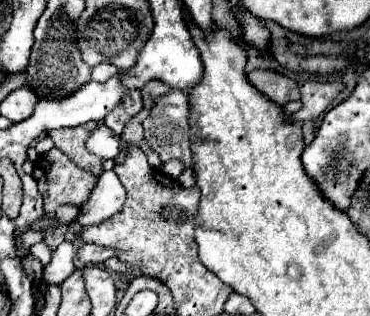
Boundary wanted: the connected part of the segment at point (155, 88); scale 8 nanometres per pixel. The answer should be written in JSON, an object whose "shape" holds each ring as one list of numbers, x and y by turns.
{"shape":[[149,81,149,83,145,83,139,91,141,91,141,97,143,97,143,107,145,109,149,109,151,105,153,105,153,101,157,99,157,97,161,97,163,93,167,93,171,87,167,85,167,83,163,83,163,81]]}

